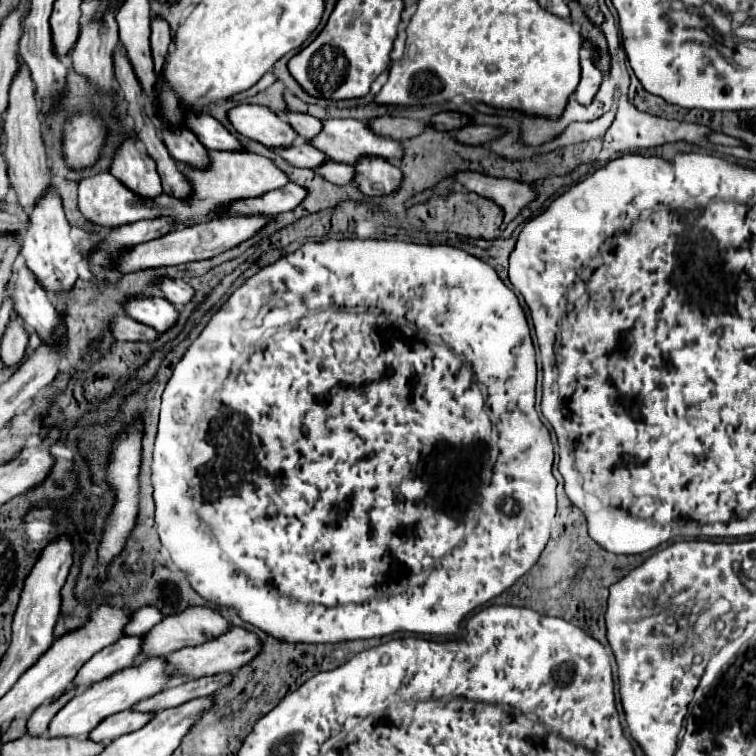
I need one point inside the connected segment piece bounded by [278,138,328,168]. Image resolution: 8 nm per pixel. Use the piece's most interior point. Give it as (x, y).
(302, 156)

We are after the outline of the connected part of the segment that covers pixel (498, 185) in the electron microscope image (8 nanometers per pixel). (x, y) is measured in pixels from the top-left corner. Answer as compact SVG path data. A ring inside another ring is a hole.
M458 172L454 174L454 180L470 192L476 192L500 204L508 220L514 218L534 198L534 192L526 184L506 178L490 178L478 172Z

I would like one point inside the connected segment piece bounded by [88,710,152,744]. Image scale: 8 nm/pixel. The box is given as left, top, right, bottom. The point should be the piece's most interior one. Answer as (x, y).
(117, 725)

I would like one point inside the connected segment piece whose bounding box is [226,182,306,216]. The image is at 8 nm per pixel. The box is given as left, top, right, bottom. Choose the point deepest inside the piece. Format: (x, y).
(286, 198)

